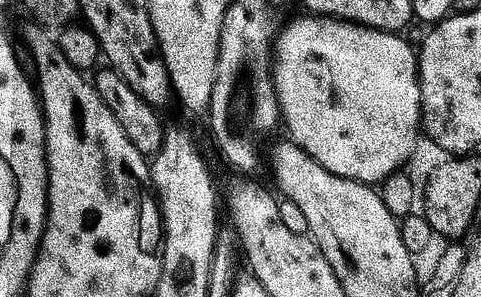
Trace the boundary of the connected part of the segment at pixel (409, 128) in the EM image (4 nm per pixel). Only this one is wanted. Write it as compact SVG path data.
M304 16L305 18L299 20L294 19L286 28L280 33L275 46L275 63L274 63L274 86L276 93L278 94L278 102L281 108L282 121L284 127L288 128L290 139L300 146L305 153L309 154L315 161L320 164L321 167L327 168L333 175L343 176L345 179L355 179L357 182L362 182L365 185L378 185L385 181L386 178L394 174L396 171L400 171L405 165L403 165L414 152L417 146L417 140L421 137L421 131L423 128L423 115L422 115L422 102L421 102L421 86L420 86L420 74L418 72L418 53L415 46L411 46L402 35L384 33L381 30L369 29L366 26L355 25L353 22L343 22L333 18L319 18L316 16Z

